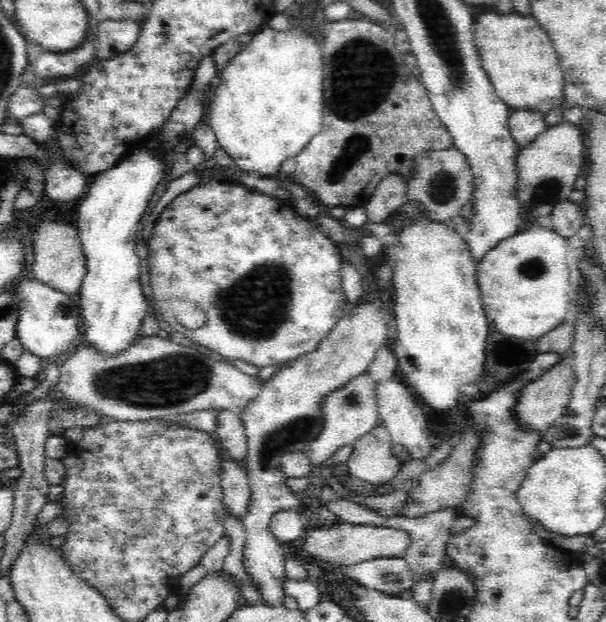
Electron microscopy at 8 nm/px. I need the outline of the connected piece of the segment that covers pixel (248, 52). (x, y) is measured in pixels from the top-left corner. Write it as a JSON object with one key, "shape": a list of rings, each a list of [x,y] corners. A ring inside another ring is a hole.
{"shape":[[[268,26],[262,28],[259,32],[254,33],[250,43],[240,50],[235,57],[231,58],[218,75],[218,87],[212,91],[213,97],[208,109],[208,123],[210,123],[209,126],[217,137],[217,144],[220,144],[229,153],[233,165],[241,173],[246,172],[260,177],[275,175],[282,163],[288,161],[290,157],[298,156],[298,153],[322,129],[322,109],[324,109],[324,85],[322,83],[324,83],[322,46],[320,39],[314,33],[298,31],[298,29],[293,28],[287,32],[276,31]]]}

